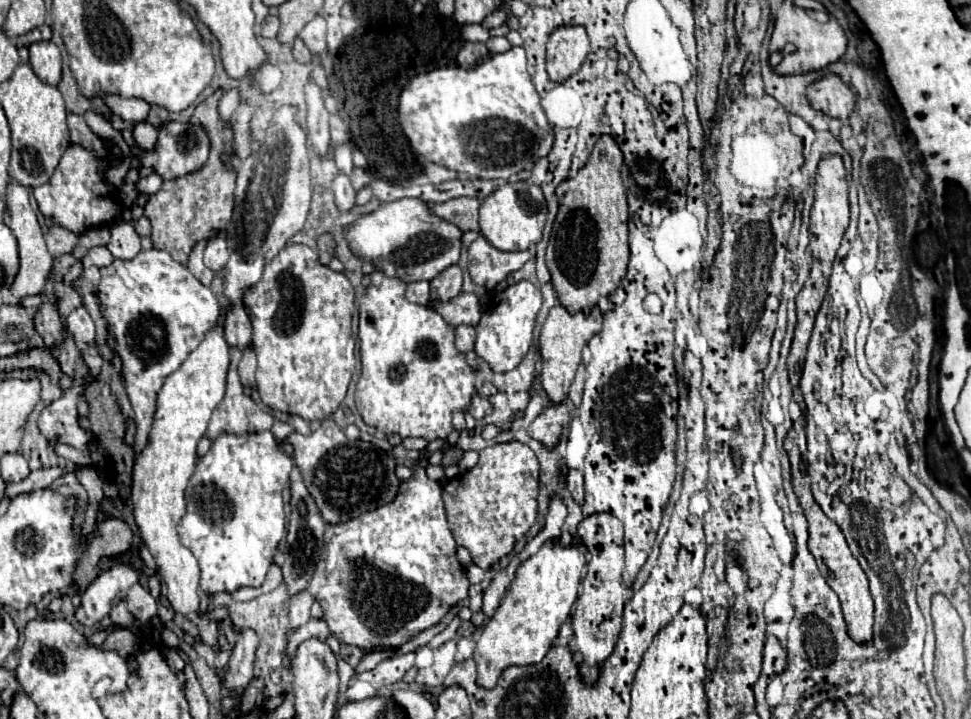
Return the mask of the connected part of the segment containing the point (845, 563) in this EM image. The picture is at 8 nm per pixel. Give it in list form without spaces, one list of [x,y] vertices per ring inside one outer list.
[[[803,419],[795,421],[795,425],[789,429],[785,437],[785,451],[791,461],[791,475],[793,475],[793,489],[799,499],[799,503],[805,509],[805,517],[809,521],[809,551],[817,559],[817,567],[821,569],[825,581],[829,587],[837,593],[843,609],[843,617],[847,623],[847,633],[857,643],[867,643],[873,637],[873,599],[869,595],[869,581],[859,565],[859,561],[853,557],[853,553],[847,547],[847,541],[841,533],[841,529],[821,511],[821,507],[815,503],[809,487],[809,475],[805,467],[805,447],[803,447]]]

